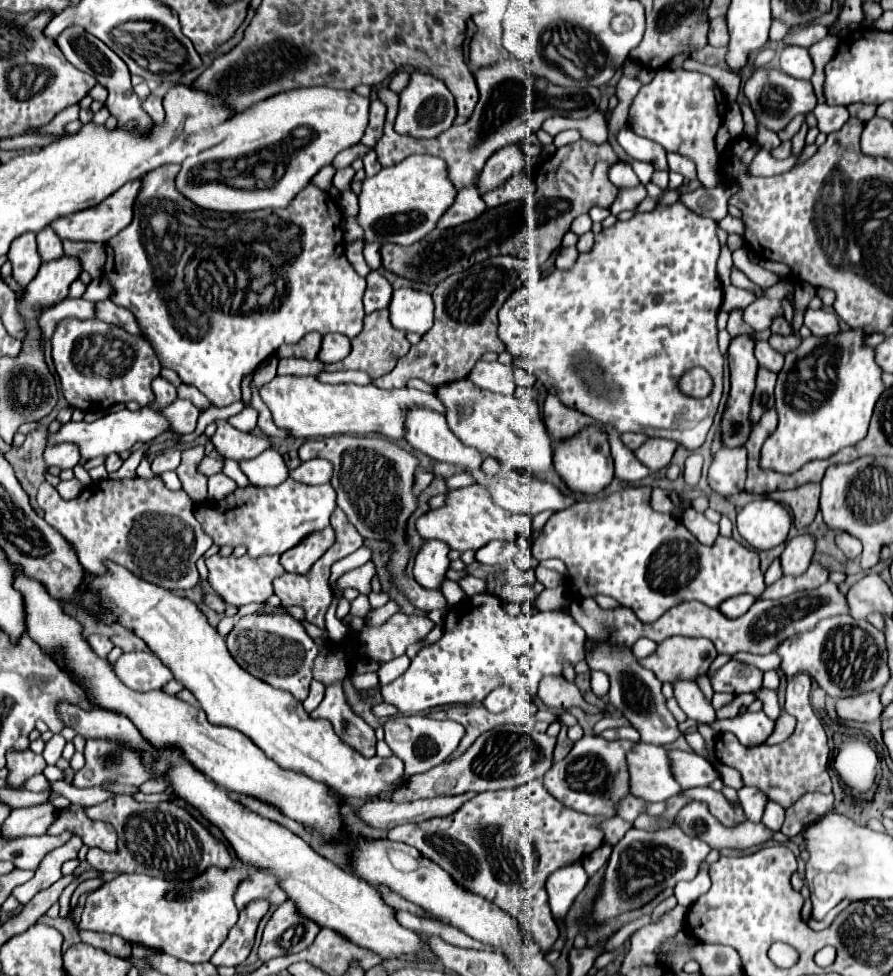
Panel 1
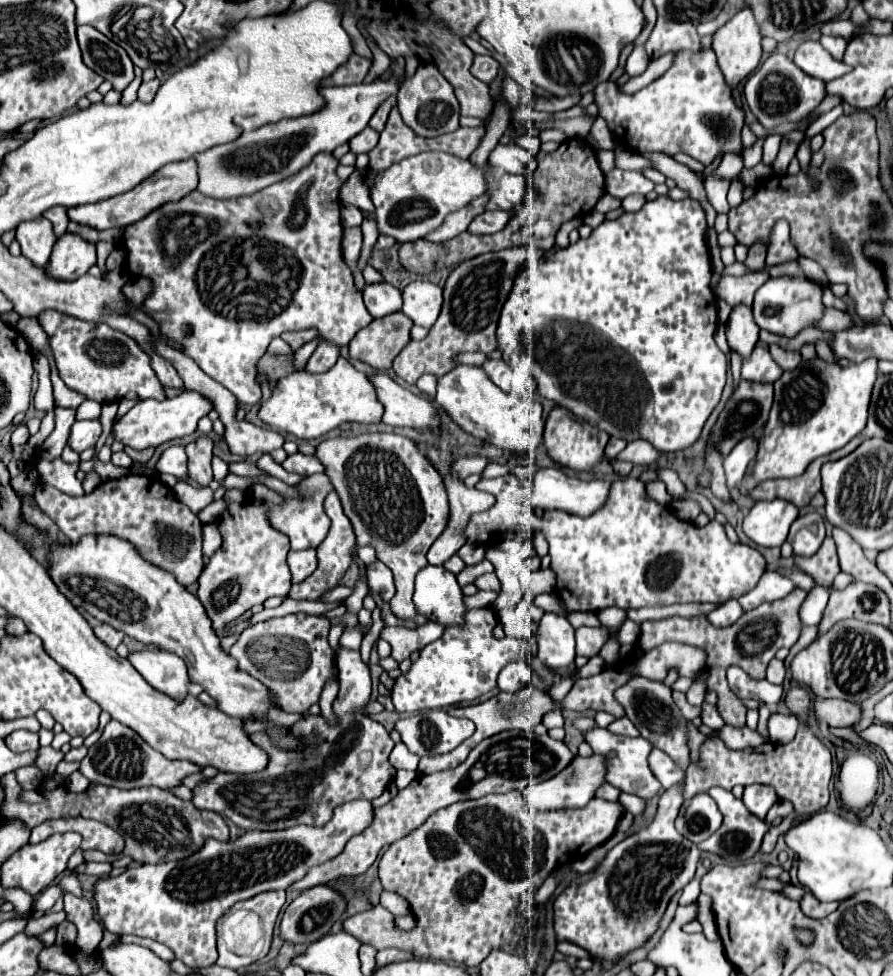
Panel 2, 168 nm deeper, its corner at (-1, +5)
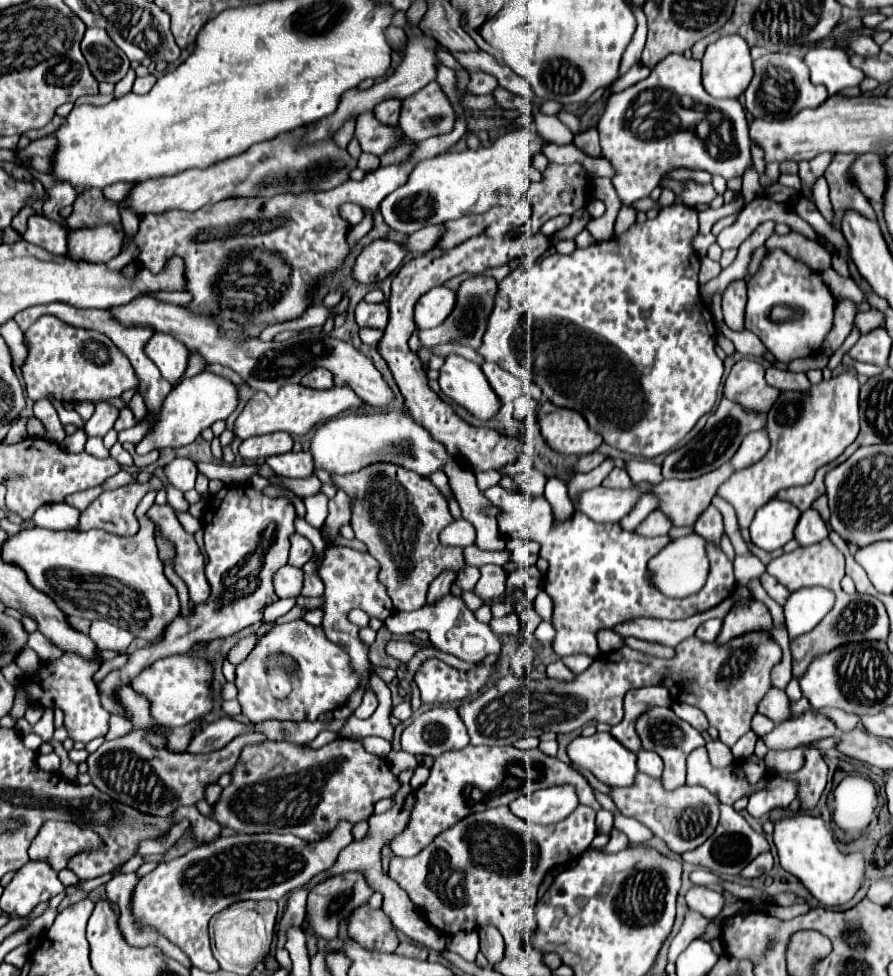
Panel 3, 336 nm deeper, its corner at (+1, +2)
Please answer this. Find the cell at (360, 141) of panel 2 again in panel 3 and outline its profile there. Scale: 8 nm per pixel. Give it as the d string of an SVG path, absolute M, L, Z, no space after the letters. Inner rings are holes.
M365 113L357 119L357 127L355 127L355 139L359 141L361 149L365 153L373 153L373 155L383 155L387 149L391 149L391 145L395 145L395 137L399 137L399 127L389 127L379 123L373 113Z

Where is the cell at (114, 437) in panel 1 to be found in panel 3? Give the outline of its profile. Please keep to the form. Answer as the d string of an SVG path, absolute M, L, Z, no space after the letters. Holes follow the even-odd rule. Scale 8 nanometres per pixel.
M199 373L195 377L185 377L173 391L165 397L163 405L151 413L147 411L143 421L151 425L147 437L139 445L135 445L135 451L139 455L145 455L153 449L163 449L163 447L181 447L193 443L203 429L211 427L217 419L227 419L231 411L237 407L237 389L235 385L215 373Z

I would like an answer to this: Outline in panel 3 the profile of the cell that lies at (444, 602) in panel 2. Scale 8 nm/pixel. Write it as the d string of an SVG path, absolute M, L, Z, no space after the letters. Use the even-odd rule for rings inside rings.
M447 593L447 597L443 597L443 601L437 601L435 605L423 605L421 609L415 609L411 613L393 613L393 615L389 615L385 619L385 627L395 635L407 635L407 633L413 633L417 629L423 629L423 631L429 633L429 641L437 649L441 649L445 653L451 653L451 655L455 655L463 661L469 661L469 663L483 661L491 653L501 651L501 643L493 635L491 627L477 621L473 611L469 611L467 605L463 603L463 599L455 597L451 593Z

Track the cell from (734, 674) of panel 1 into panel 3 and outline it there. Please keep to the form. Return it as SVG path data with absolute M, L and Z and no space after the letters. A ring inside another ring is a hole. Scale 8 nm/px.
M771 687L767 691L767 697L763 697L763 701L759 701L759 713L767 715L771 721L781 723L785 719L789 719L789 697L783 689L775 689Z

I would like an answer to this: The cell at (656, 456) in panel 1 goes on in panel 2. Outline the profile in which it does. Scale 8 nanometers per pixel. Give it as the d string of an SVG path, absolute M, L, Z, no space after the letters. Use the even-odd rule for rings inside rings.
M635 440L635 442L629 442L627 448L623 452L619 452L613 460L617 460L617 462L625 460L625 462L647 466L647 464L653 464L657 458L659 458L659 452L653 446L649 446L649 442Z

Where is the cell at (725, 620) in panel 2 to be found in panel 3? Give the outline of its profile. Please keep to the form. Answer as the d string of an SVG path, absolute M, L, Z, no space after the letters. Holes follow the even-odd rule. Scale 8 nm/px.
M709 619L703 625L699 625L699 629L697 629L695 635L699 639L703 639L703 641L715 641L719 637L721 625L723 625L723 619Z

